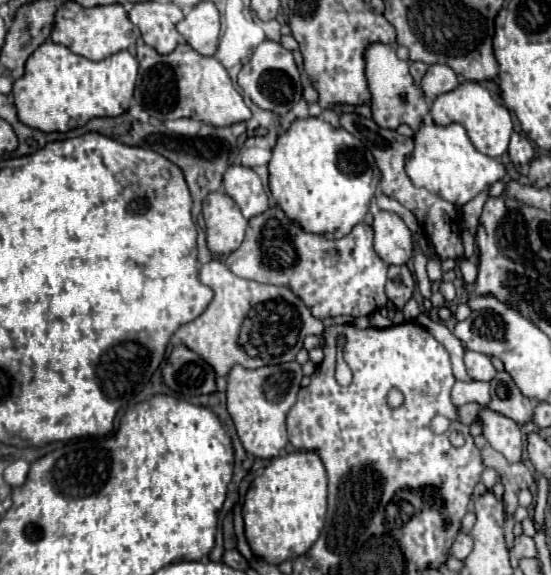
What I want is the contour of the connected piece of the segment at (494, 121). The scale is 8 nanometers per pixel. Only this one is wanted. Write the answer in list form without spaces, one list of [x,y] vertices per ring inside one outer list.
[[[463,82],[455,90],[437,96],[435,102],[431,104],[431,116],[433,116],[435,124],[441,124],[441,126],[451,124],[451,122],[459,122],[467,130],[473,146],[485,156],[499,158],[499,156],[503,156],[507,152],[509,136],[513,132],[511,114],[479,82]]]

